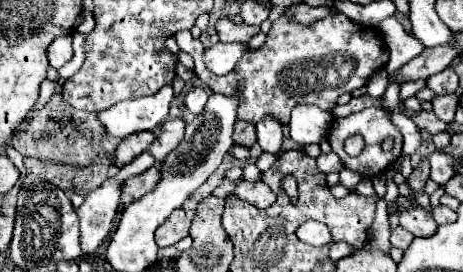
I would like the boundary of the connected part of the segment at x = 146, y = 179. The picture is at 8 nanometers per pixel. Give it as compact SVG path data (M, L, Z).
M157 165L155 167L149 167L145 173L133 177L133 179L127 179L123 183L123 193L133 193L135 199L141 199L149 191L153 191L153 187L155 187L155 183L157 183L159 177L161 177L159 167Z

